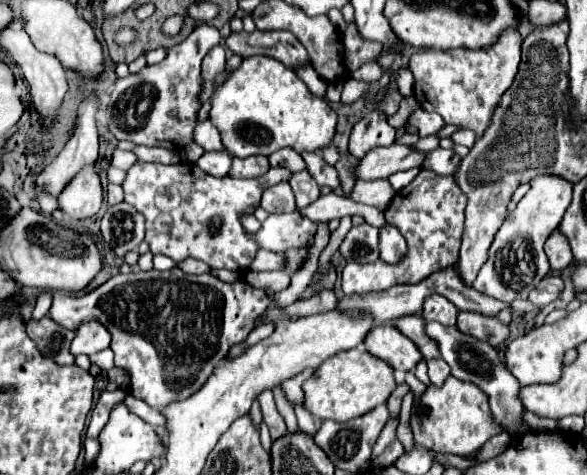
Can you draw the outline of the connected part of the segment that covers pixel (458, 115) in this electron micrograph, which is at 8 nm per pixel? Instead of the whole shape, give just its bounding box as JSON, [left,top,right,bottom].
[409,27,523,135]

